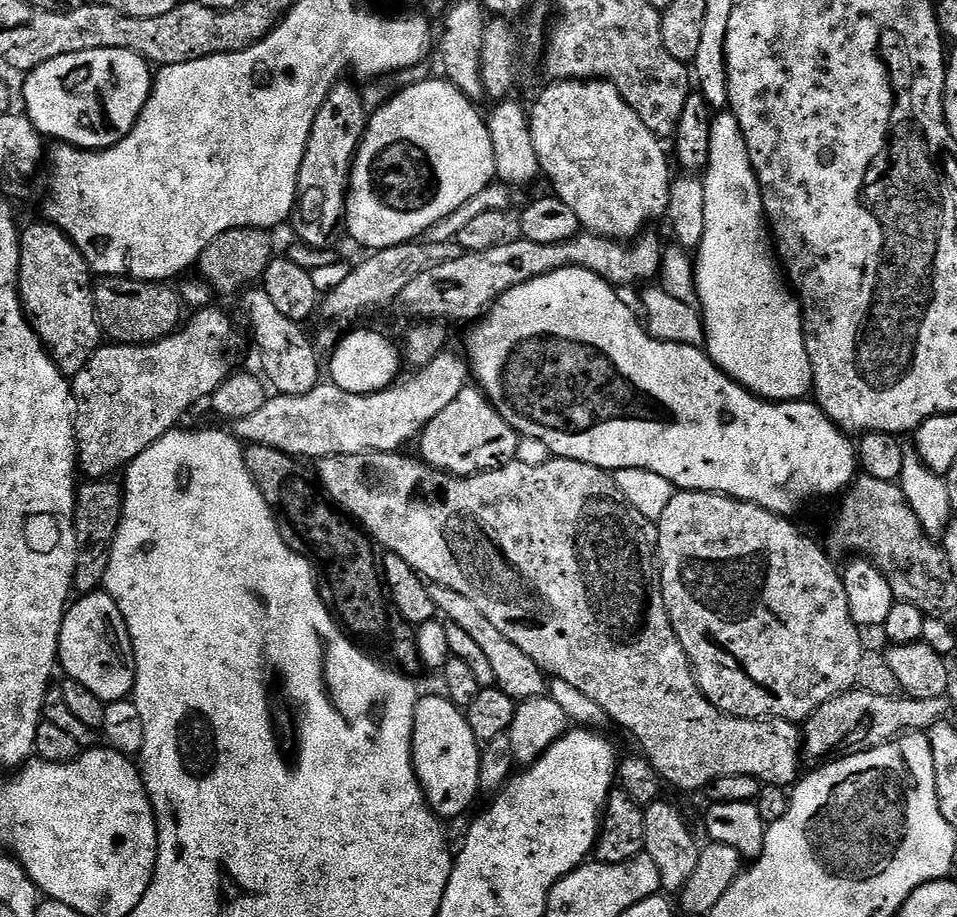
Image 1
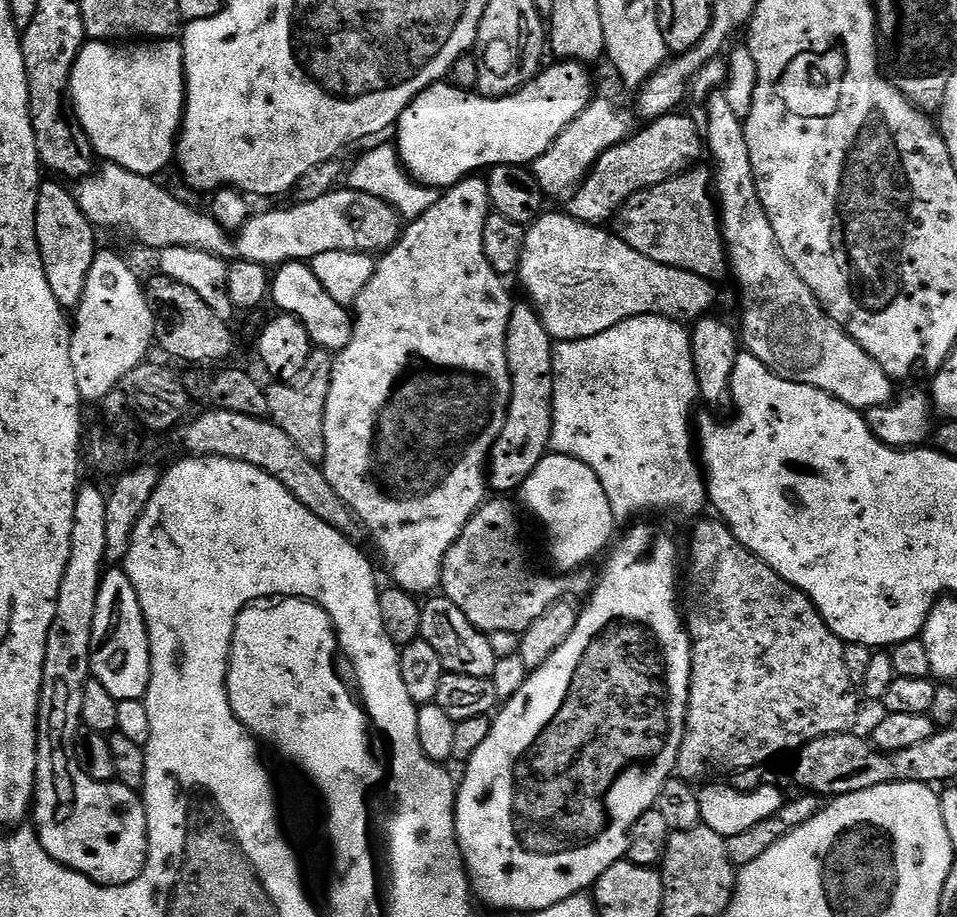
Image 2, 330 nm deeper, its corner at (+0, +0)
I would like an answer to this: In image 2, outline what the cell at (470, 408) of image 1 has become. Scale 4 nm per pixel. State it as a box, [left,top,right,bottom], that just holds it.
[486,303,554,494]

